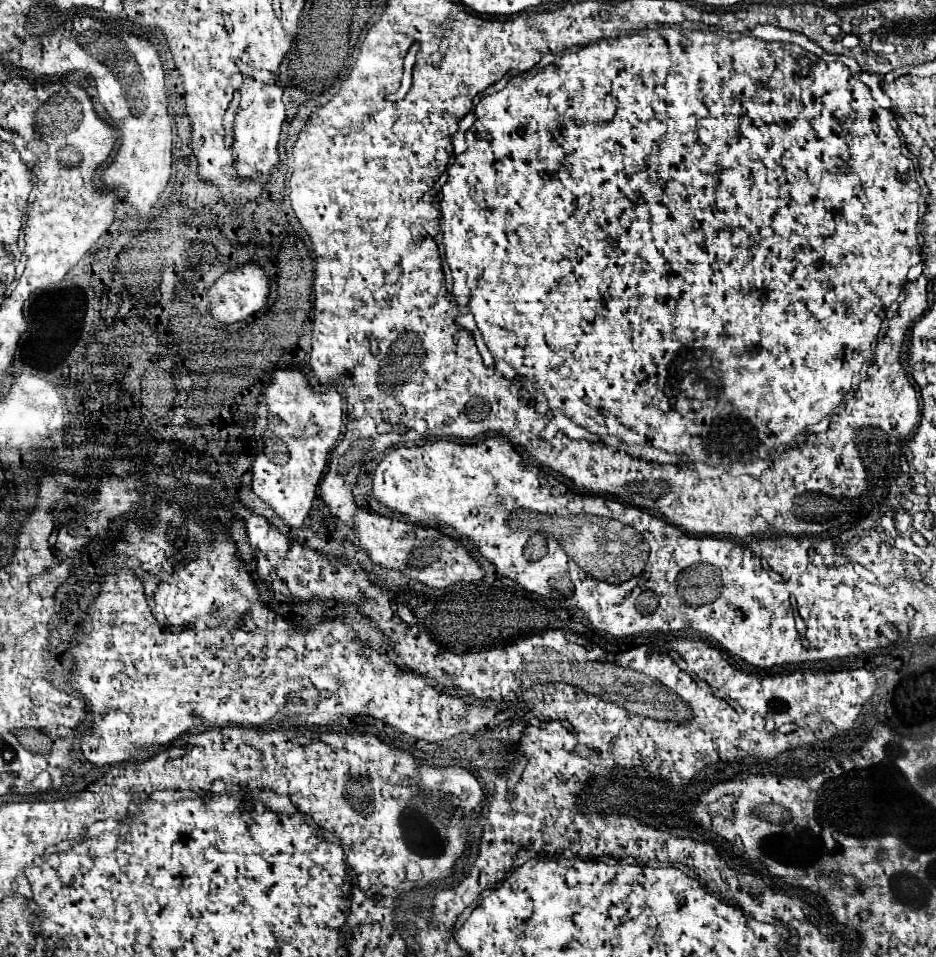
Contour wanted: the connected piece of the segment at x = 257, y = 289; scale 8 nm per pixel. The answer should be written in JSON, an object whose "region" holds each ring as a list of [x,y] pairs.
{"region":[[[246,263],[230,273],[224,273],[224,277],[220,277],[212,285],[212,289],[208,291],[210,313],[220,323],[244,321],[246,317],[254,315],[268,303],[268,295],[270,295],[270,277],[266,275],[266,271],[256,263]]]}

